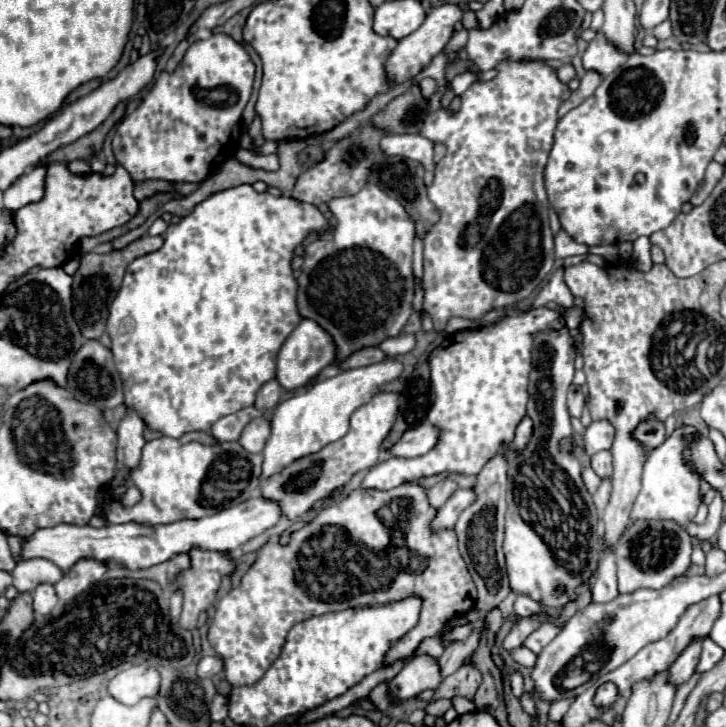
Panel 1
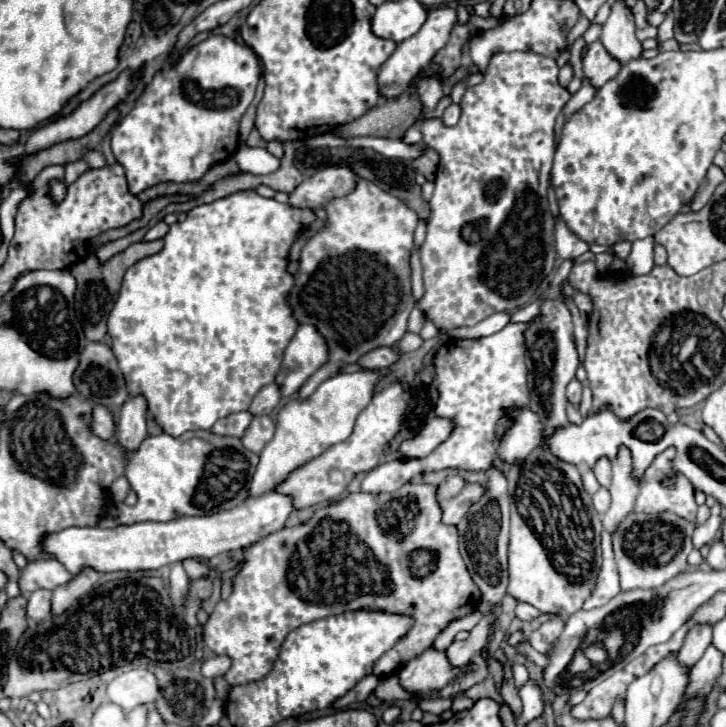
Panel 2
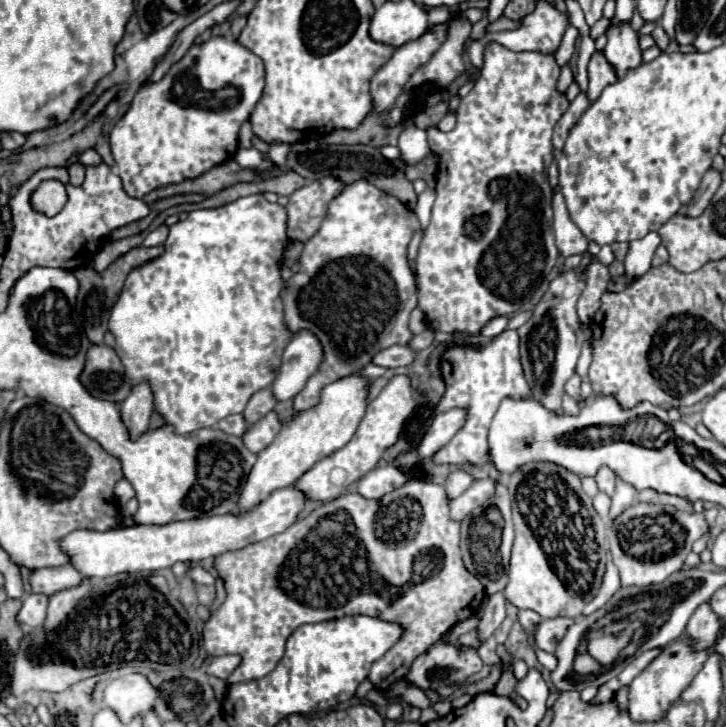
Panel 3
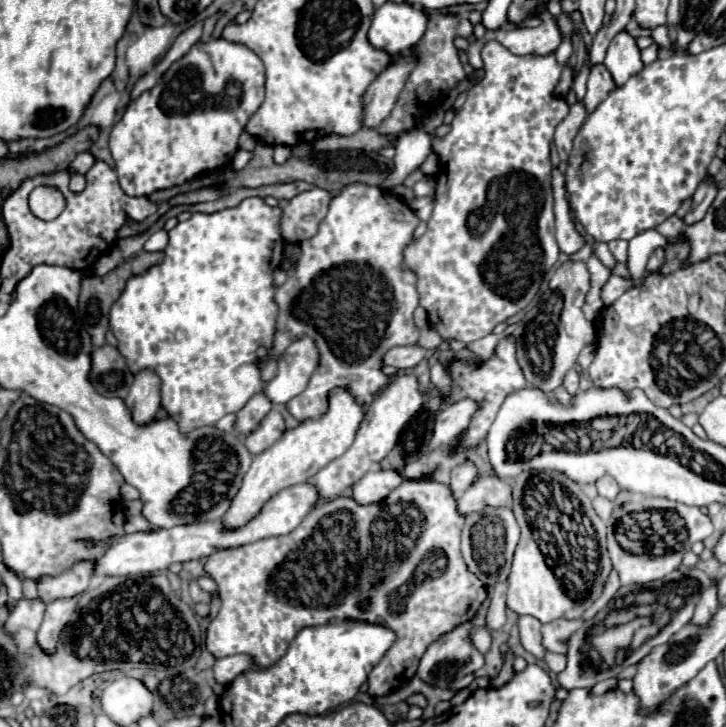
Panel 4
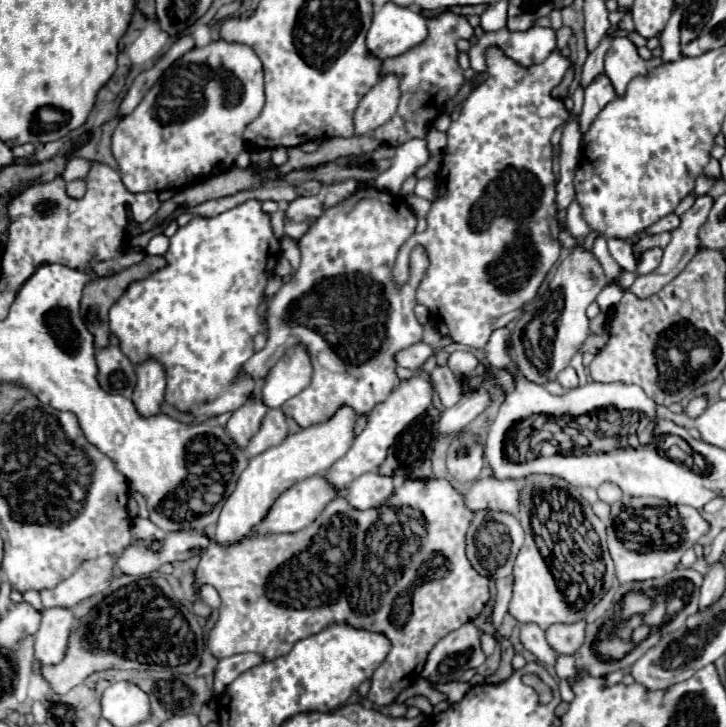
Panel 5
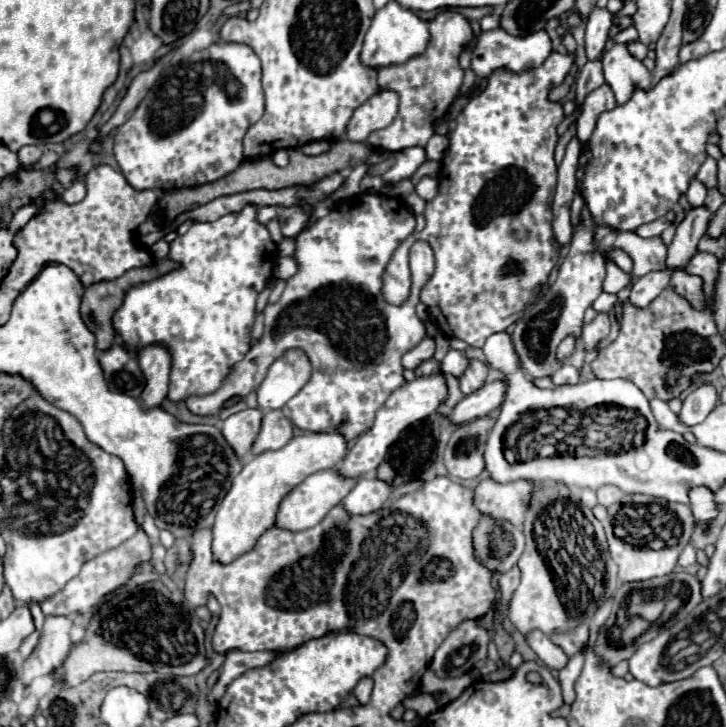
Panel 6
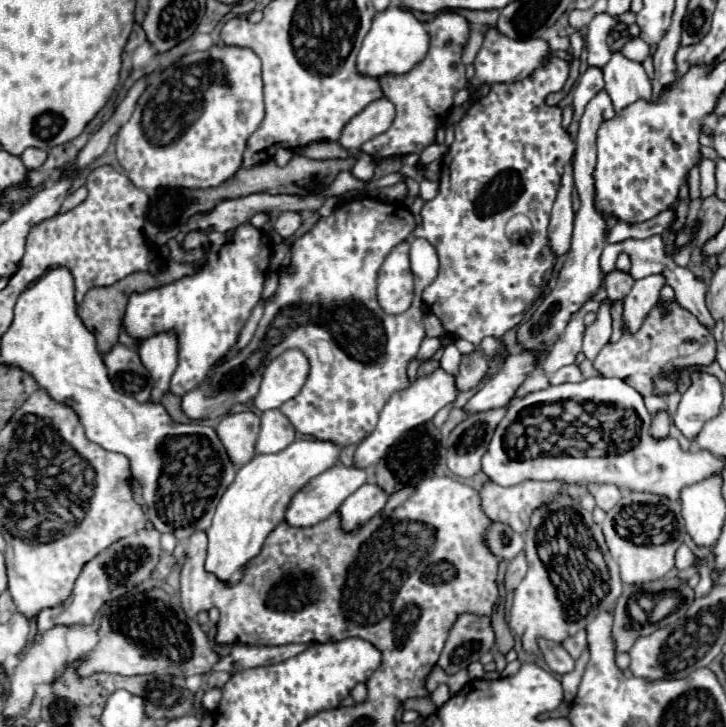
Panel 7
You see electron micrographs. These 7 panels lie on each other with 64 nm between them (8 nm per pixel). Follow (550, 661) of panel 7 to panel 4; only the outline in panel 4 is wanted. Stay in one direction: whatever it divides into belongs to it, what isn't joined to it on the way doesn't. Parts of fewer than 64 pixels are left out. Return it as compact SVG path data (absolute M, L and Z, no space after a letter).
M520 616L518 618L518 628L520 628L520 640L522 646L532 652L536 658L544 656L544 648L542 648L542 636L540 636L540 620L536 620L534 616Z

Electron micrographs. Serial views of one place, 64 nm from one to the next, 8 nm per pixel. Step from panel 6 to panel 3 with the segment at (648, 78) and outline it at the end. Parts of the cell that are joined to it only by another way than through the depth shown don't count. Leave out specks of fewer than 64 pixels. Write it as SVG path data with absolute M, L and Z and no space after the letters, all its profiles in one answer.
M618 22L618 24L608 26L604 54L608 62L614 66L618 78L624 76L626 70L636 68L642 62L638 34L632 30L630 22Z

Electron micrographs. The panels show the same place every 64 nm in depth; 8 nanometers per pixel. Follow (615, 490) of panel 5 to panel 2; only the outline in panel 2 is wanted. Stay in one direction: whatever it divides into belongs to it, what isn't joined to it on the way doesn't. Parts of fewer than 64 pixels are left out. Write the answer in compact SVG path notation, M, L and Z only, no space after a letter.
M600 458L596 464L594 464L594 474L596 474L596 478L598 478L598 482L602 484L602 486L610 486L610 482L612 482L612 468L610 468L610 460L608 458Z

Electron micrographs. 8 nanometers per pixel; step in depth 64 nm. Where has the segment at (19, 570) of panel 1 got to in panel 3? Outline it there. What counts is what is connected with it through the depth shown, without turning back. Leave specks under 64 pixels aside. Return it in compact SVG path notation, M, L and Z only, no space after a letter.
M64 564L60 568L38 568L36 572L30 572L30 586L32 592L52 596L54 592L74 588L82 582L82 574L74 570L70 564Z

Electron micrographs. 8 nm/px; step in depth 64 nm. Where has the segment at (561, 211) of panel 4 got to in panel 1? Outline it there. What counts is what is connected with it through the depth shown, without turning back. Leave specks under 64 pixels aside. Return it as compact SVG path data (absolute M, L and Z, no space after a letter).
M564 230L554 237L554 251L556 258L565 259L568 256L588 254L588 246L574 242Z

